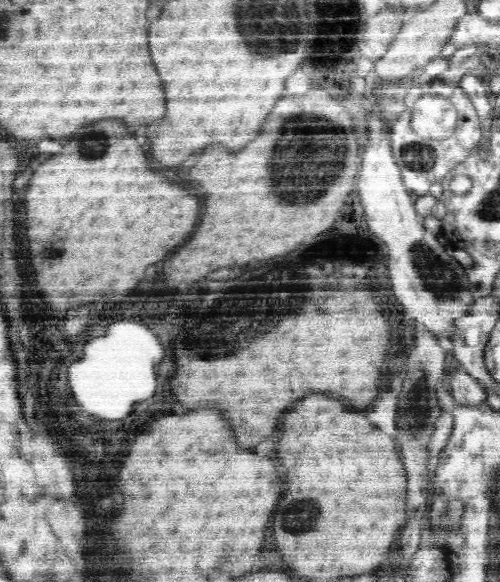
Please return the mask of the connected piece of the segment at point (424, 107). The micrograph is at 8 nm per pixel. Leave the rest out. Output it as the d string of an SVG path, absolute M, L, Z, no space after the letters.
M425 94L417 100L411 126L423 138L446 139L455 126L455 108L443 96Z

